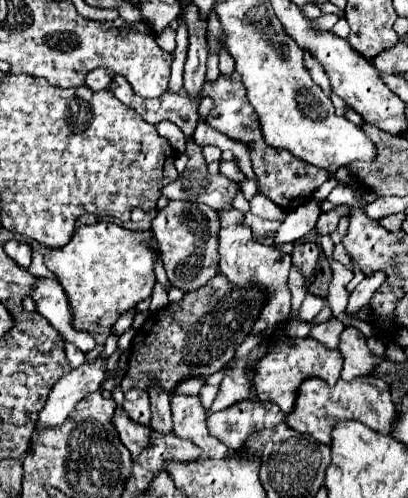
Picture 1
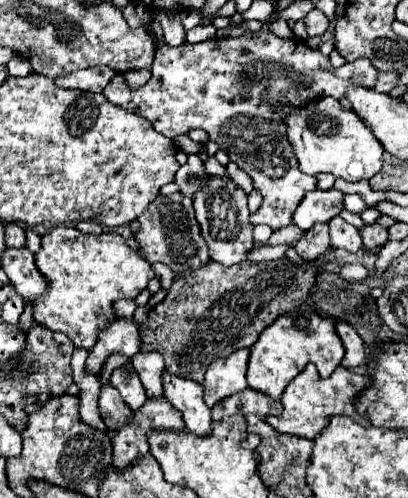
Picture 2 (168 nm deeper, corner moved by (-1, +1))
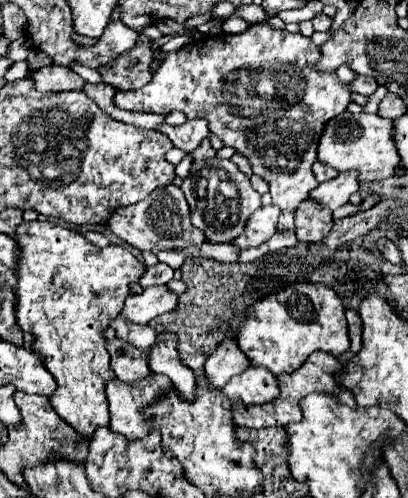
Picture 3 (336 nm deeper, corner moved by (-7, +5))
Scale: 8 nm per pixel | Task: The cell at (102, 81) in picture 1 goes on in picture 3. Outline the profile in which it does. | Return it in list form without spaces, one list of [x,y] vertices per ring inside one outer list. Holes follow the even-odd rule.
[[[48,66],[30,72],[34,88],[40,92],[64,92],[64,90],[82,90],[86,80],[82,80],[76,72],[64,66]]]

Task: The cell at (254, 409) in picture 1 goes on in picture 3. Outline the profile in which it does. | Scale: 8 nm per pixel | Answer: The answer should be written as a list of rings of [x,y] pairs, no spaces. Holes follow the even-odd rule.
[[[250,364],[248,370],[230,378],[230,382],[226,382],[222,392],[228,398],[232,396],[240,398],[248,406],[248,404],[270,402],[272,398],[276,398],[278,386],[276,386],[276,376],[270,370]]]

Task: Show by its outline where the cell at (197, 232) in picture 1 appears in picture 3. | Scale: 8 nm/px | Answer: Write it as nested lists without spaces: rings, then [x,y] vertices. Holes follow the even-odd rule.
[[[174,184],[156,188],[148,198],[132,204],[116,208],[110,218],[106,220],[108,230],[128,242],[130,246],[138,248],[140,252],[148,250],[152,254],[160,250],[172,250],[172,248],[186,248],[186,246],[200,246],[206,242],[206,236],[192,226],[190,222],[190,210],[186,204],[186,198],[182,190]]]

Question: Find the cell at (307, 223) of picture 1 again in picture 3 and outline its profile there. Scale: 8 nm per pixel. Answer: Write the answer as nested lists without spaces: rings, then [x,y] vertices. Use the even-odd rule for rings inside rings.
[[[348,170],[340,172],[336,178],[320,184],[308,198],[320,202],[320,206],[330,206],[330,210],[340,208],[342,204],[348,202],[348,196],[358,192],[358,172]]]

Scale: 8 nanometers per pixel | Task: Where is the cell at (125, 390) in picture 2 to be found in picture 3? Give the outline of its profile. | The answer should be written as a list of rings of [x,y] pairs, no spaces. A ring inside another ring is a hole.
[[[112,338],[106,340],[106,350],[110,352],[110,366],[116,378],[120,378],[122,382],[136,382],[150,374],[148,358],[130,342]]]

